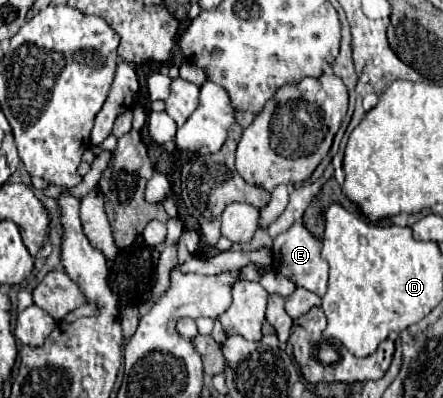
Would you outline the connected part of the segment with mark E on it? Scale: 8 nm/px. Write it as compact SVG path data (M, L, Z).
M301 223L291 225L285 233L275 237L271 251L273 251L275 271L289 277L297 287L303 287L319 297L325 295L325 291L327 291L327 263L321 259L321 241L317 237L313 237Z

